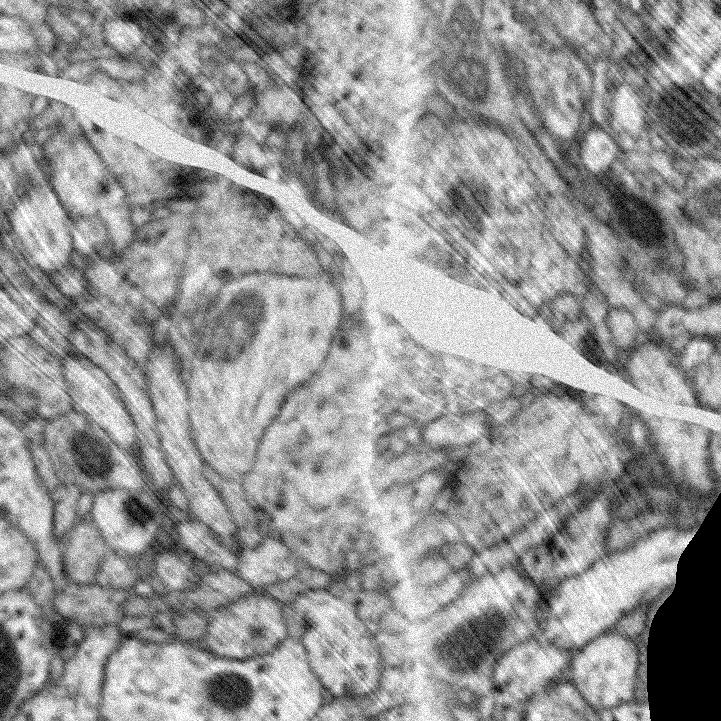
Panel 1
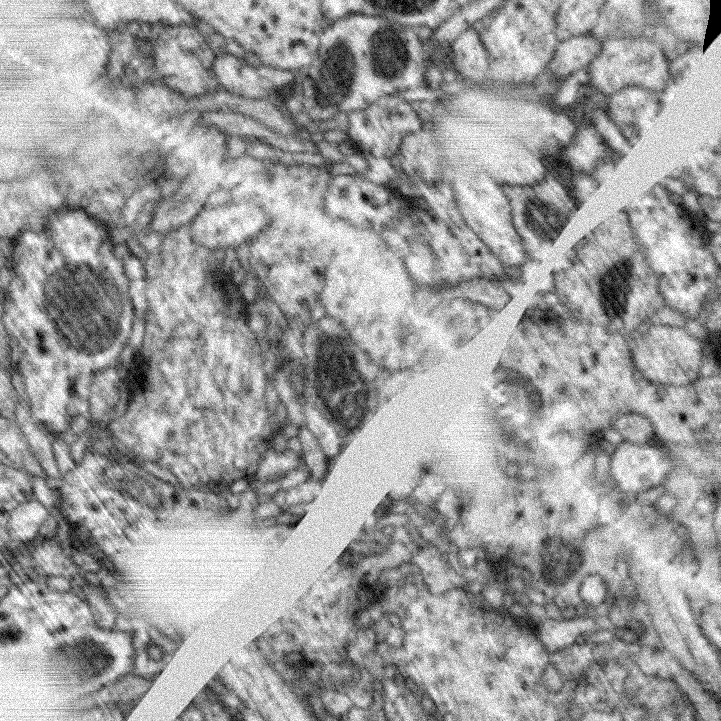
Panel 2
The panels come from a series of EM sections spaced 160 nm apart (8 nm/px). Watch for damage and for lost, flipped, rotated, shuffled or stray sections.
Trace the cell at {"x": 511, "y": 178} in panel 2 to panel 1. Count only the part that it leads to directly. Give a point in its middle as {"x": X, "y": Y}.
{"x": 127, "y": 520}

